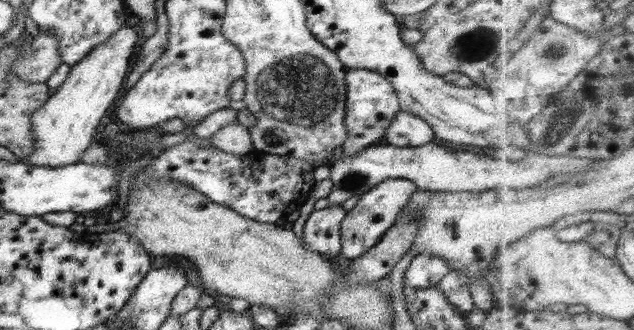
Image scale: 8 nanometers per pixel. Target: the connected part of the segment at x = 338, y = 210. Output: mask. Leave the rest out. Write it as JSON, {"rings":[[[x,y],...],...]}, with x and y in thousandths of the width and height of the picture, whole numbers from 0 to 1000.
{"rings":[[[539,624],[497,633],[478,691],[484,748],[517,782],[535,773],[539,752],[535,700],[546,645]]]}

